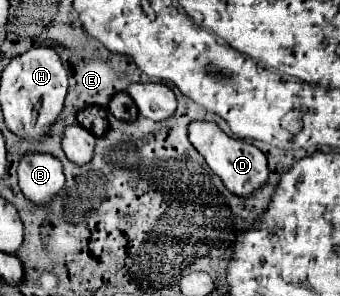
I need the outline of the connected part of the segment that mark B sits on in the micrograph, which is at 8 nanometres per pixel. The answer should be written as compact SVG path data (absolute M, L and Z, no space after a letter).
M27 152L17 166L19 186L25 198L45 206L63 188L65 176L61 162L53 154Z

